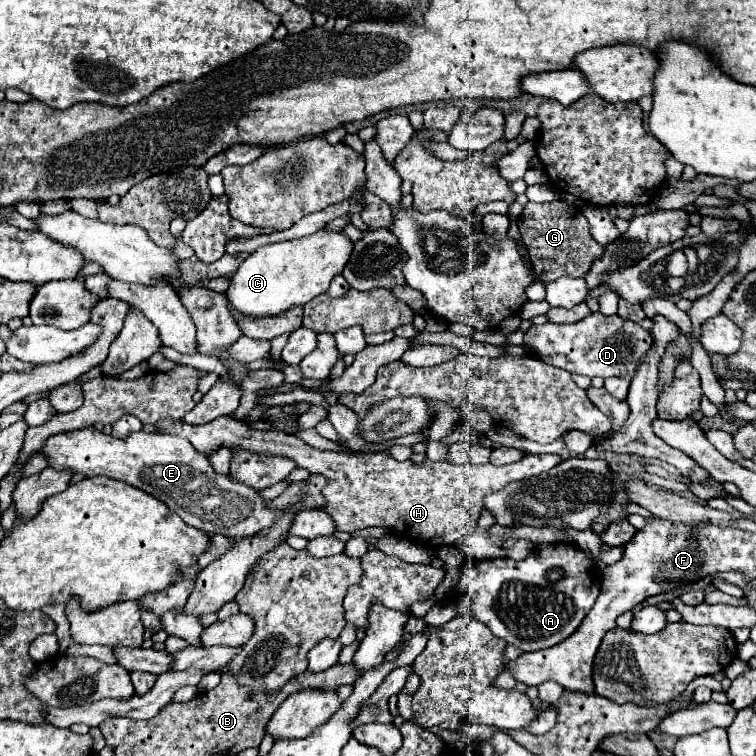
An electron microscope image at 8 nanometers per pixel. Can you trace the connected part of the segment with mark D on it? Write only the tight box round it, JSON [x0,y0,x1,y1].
[523,311,653,381]

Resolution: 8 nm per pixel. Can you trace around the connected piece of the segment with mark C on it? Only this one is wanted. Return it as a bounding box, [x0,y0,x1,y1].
[227,231,353,317]

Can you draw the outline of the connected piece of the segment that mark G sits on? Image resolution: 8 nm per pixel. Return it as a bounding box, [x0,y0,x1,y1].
[517,201,603,283]

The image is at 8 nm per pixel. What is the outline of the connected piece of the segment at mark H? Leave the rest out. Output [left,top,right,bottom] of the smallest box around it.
[157,415,563,545]

